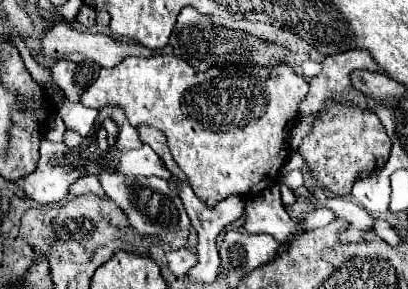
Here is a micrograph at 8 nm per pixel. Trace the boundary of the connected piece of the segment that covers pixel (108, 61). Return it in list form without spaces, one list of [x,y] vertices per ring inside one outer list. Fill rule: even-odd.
[[[56,22],[42,38],[42,54],[72,62],[98,62],[102,68],[116,66],[126,56],[126,46],[106,34],[78,32],[70,22]]]

